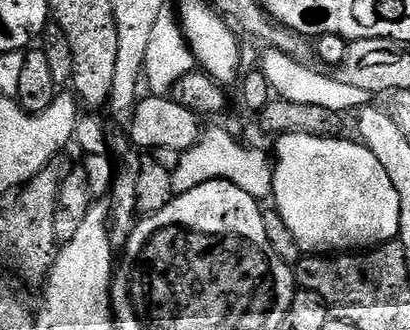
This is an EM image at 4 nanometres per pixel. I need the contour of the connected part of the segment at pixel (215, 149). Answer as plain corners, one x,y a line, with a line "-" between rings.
223,126
209,127
202,133
201,138
194,146
180,155
177,170
173,172
174,195
191,192
191,188
199,188
199,184
207,184
216,178
225,178
234,182
247,196
258,200
265,200
273,192
272,161
261,150
241,148
242,143
232,138

